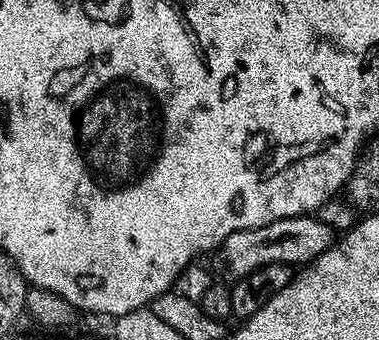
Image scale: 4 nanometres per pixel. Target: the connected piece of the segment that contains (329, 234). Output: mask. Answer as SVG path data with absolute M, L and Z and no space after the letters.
M301 214L295 218L272 220L272 224L264 224L260 228L248 228L240 232L232 232L213 251L214 270L222 280L237 280L256 272L256 268L264 268L268 264L285 262L291 268L313 263L336 241L336 231L328 224L320 224L317 217Z

